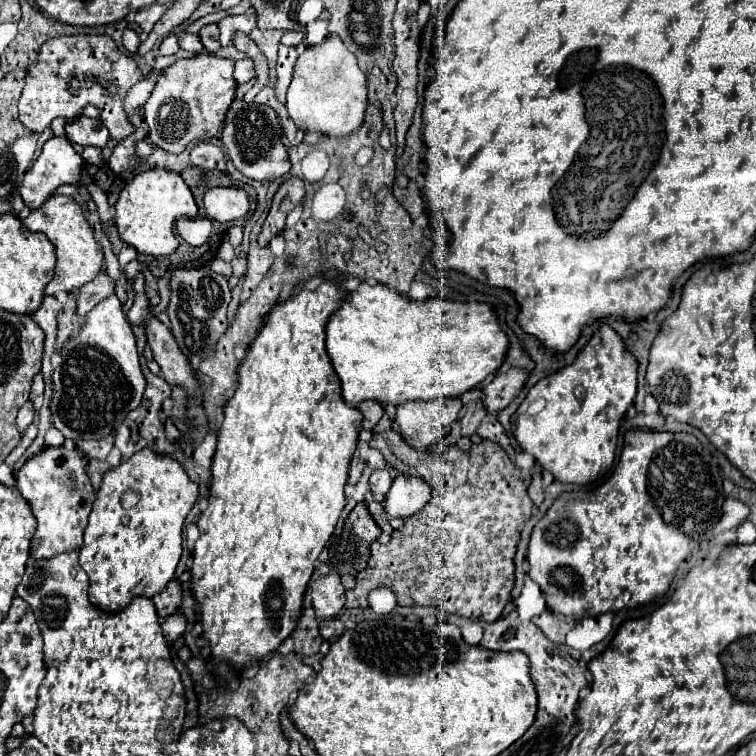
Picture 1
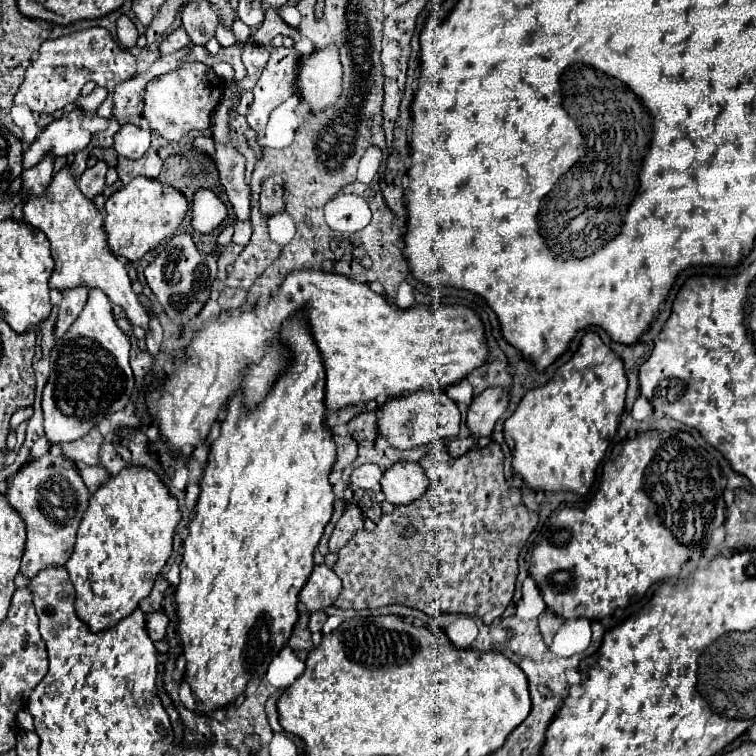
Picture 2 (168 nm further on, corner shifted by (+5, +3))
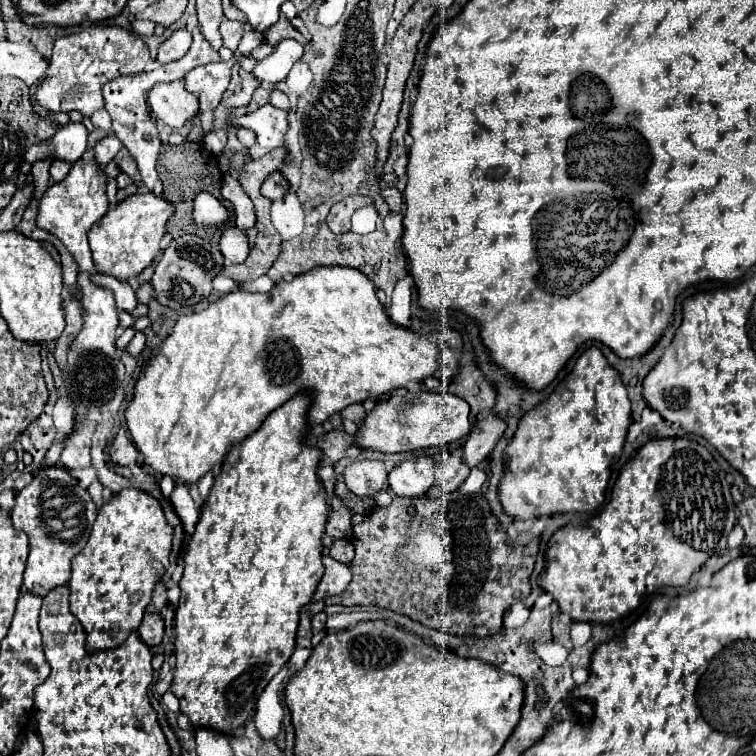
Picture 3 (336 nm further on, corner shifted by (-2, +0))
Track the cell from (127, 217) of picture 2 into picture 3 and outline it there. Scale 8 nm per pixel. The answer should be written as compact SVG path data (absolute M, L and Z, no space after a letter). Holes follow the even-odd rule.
M136 193L118 203L88 231L96 269L120 281L128 281L130 277L140 275L148 265L156 261L156 255L160 251L160 239L166 233L166 223L172 213L172 205L168 205L164 197L156 197L154 193Z

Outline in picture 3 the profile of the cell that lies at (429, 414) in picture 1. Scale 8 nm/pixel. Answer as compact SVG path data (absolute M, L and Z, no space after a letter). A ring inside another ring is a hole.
M420 391L408 393L406 397L392 395L390 399L378 401L376 407L364 417L360 431L354 435L354 445L380 453L400 453L452 443L468 435L468 411L468 403L452 393Z

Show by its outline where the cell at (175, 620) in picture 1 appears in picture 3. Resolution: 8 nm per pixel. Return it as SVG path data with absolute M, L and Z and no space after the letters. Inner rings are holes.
M146 613L140 627L138 627L138 637L148 645L160 645L162 637L164 637L164 621L160 619L160 615L150 615Z

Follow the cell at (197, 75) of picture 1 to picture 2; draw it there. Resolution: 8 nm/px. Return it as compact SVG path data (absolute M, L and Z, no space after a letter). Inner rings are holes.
M185 62L177 70L153 78L145 88L143 118L147 118L153 132L167 142L179 142L189 132L203 132L211 126L211 116L221 102L225 82L213 72L211 66L201 62Z

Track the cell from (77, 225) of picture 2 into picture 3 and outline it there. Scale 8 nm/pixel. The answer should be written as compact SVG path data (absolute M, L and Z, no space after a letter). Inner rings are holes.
M80 159L76 161L68 175L58 181L58 183L52 183L44 195L40 197L38 201L38 217L36 217L36 223L40 229L46 229L50 231L52 235L56 235L64 245L66 249L72 253L72 257L76 259L80 271L86 271L94 277L94 281L98 281L100 285L108 287L112 293L114 293L114 299L116 299L116 305L128 313L134 311L134 307L138 305L136 297L134 297L134 289L130 287L128 281L116 281L114 277L108 277L108 275L100 275L96 273L94 269L94 261L92 261L92 255L90 255L90 247L88 247L88 229L98 223L108 211L108 197L106 197L106 175L104 171L100 169L100 165L96 163L96 159L88 161L86 159Z

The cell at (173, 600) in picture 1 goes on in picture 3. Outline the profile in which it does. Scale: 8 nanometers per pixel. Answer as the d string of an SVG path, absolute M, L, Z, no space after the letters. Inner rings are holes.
M158 581L156 585L154 585L154 593L152 593L152 603L148 605L148 613L160 613L160 609L164 607L168 603L168 599L166 599L166 585L162 583L162 581Z

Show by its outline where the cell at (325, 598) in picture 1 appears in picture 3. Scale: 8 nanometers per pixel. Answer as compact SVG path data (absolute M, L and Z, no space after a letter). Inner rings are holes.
M324 557L322 561L324 561L326 571L324 571L316 591L314 591L314 597L312 597L314 601L322 601L322 599L326 599L330 595L340 595L342 589L348 587L348 583L352 579L352 573L350 573L348 565L336 561L332 557Z

